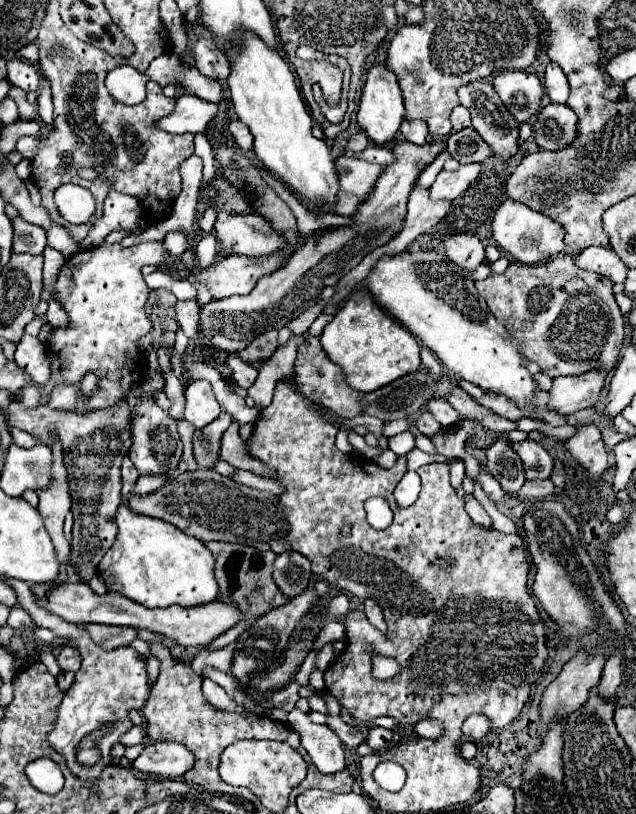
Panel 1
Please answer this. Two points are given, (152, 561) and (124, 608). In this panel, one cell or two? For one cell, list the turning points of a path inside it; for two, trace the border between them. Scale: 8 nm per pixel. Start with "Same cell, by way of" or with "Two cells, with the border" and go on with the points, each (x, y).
Two cells, with the border (108, 591), (120, 593), (120, 595), (149, 608), (166, 608), (172, 605), (179, 605), (184, 609), (189, 609), (190, 607), (205, 605), (216, 600)

